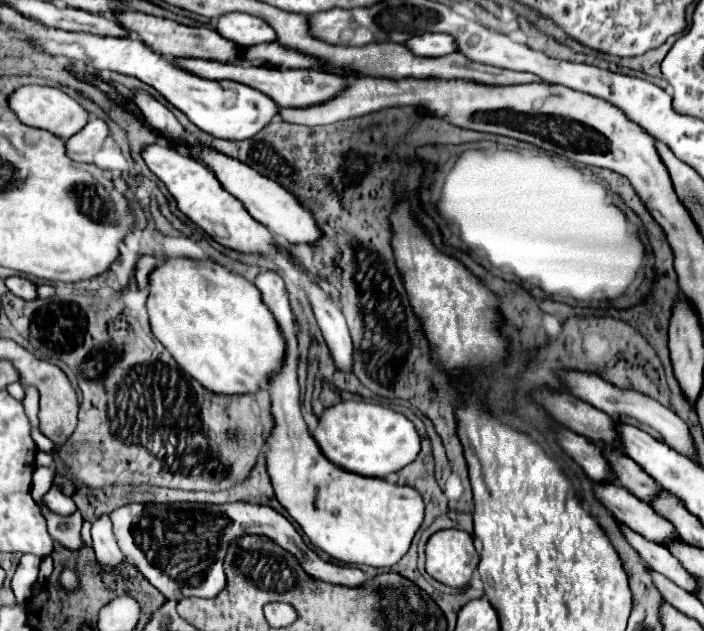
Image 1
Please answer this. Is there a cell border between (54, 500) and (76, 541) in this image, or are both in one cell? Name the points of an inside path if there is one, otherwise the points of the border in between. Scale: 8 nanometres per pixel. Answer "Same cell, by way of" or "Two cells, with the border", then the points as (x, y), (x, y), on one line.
Two cells, with the border (41, 502), (45, 505), (45, 508), (47, 508), (47, 510), (52, 511), (53, 514), (70, 516), (77, 510)

